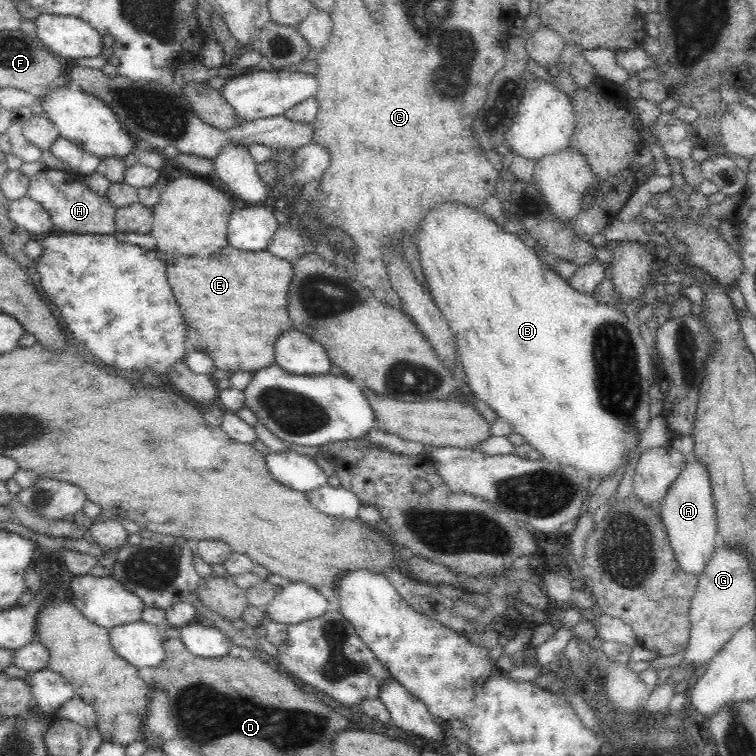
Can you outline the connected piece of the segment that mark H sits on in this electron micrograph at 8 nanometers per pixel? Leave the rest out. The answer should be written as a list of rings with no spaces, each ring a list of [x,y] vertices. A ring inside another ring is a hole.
[[[45,168],[29,176],[28,198],[38,202],[48,211],[52,226],[64,232],[115,233],[116,207],[106,196],[98,196],[84,182],[68,176],[67,169]]]

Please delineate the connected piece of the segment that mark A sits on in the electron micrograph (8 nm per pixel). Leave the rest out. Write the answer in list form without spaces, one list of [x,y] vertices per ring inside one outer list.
[[[693,454],[688,455],[680,474],[670,486],[661,500],[661,519],[667,529],[669,543],[680,569],[699,576],[711,559],[715,549],[714,537],[717,533],[716,511],[708,467],[696,461]]]

